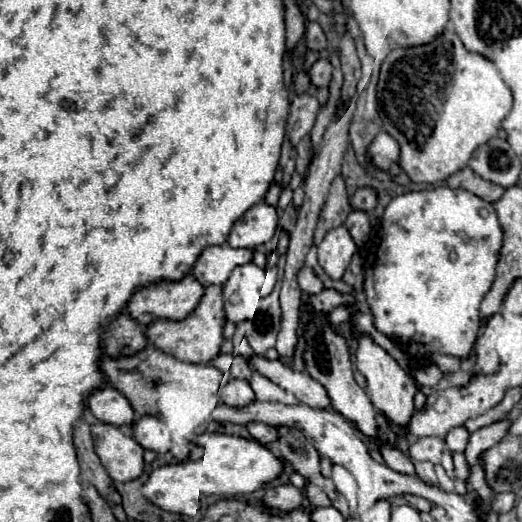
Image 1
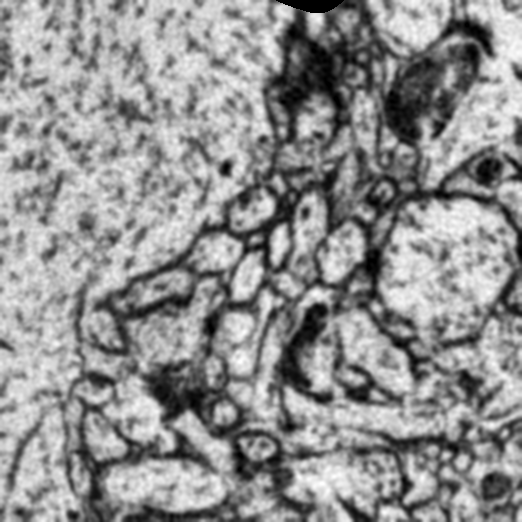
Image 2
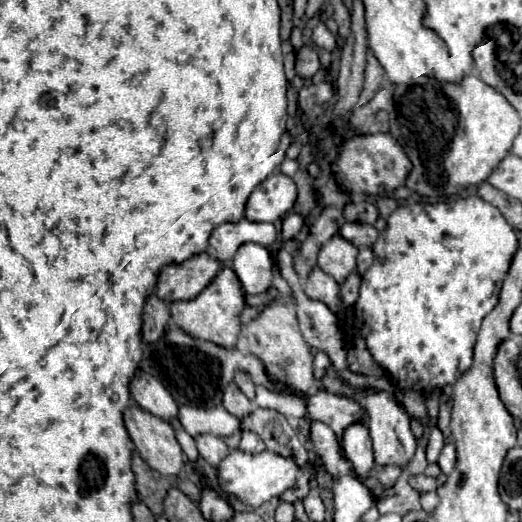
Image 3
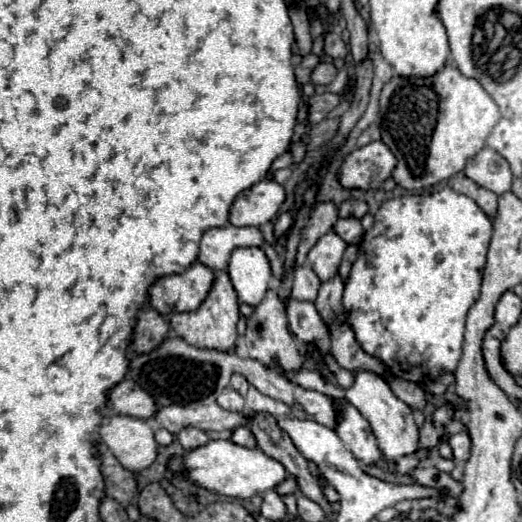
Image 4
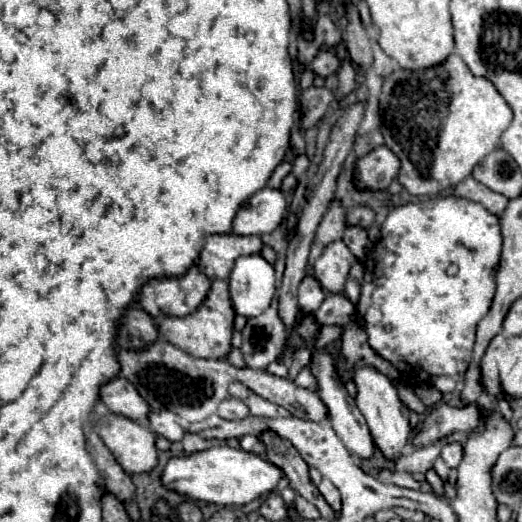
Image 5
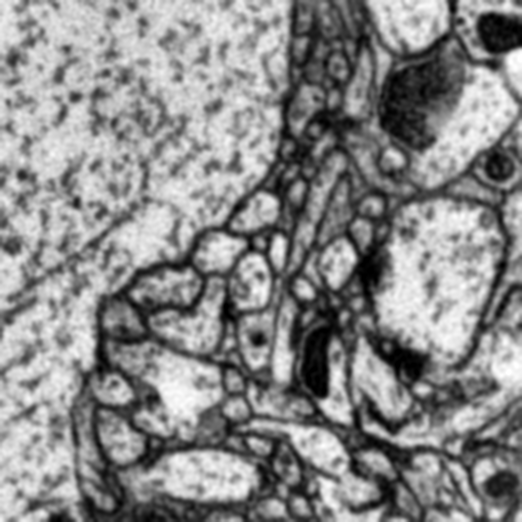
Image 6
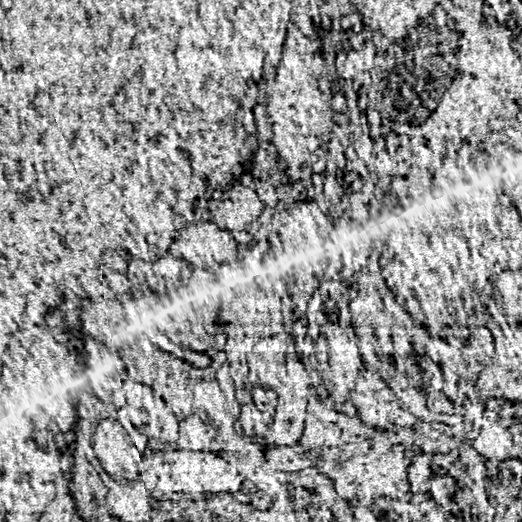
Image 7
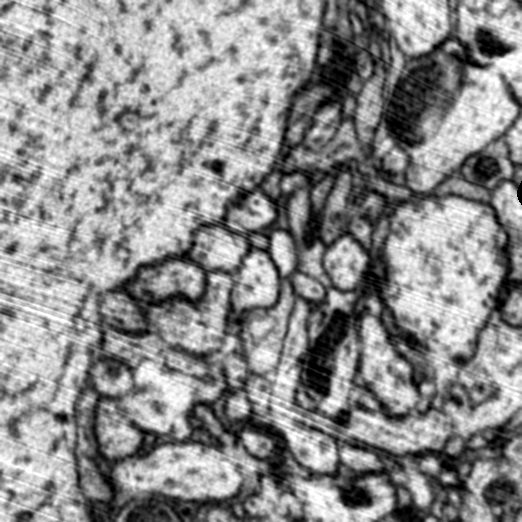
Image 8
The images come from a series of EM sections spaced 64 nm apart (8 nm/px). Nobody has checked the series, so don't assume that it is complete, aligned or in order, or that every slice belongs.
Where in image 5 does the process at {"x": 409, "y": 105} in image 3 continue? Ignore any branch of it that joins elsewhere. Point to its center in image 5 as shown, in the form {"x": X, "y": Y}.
{"x": 441, "y": 121}

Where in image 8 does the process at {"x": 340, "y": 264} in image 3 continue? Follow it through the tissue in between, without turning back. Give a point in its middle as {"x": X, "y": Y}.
{"x": 346, "y": 262}

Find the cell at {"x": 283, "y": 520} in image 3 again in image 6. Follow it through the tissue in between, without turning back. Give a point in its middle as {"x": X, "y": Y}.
{"x": 269, "y": 509}

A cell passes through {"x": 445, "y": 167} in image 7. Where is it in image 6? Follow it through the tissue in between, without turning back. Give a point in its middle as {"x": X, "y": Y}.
{"x": 467, "y": 186}

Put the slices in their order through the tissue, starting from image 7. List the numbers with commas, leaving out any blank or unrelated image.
7, 2, 8, 6, 1, 5, 4, 3

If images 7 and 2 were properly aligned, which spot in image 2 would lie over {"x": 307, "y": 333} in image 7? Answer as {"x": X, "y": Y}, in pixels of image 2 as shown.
{"x": 291, "y": 347}

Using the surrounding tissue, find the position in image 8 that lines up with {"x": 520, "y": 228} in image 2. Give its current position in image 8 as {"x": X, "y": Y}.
{"x": 513, "y": 228}

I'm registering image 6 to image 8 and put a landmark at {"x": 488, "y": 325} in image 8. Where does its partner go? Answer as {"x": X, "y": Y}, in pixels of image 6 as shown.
{"x": 482, "y": 324}

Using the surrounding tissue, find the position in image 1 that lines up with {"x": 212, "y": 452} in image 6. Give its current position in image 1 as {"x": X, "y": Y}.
{"x": 214, "y": 440}

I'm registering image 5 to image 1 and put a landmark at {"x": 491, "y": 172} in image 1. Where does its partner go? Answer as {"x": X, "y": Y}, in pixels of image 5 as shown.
{"x": 494, "y": 180}

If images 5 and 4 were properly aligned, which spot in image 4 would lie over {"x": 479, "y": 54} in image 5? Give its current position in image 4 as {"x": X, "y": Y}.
{"x": 471, "y": 51}

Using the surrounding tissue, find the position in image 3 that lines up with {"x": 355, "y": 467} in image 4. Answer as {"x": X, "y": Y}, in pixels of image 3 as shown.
{"x": 349, "y": 465}

